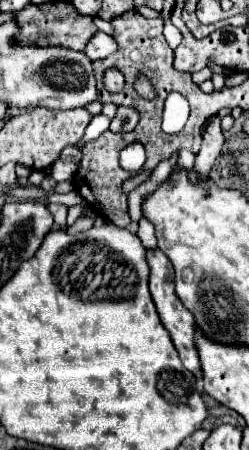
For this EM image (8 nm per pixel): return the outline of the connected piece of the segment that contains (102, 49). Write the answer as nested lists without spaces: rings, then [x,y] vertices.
[[[96,31],[96,35],[92,35],[92,39],[86,43],[86,49],[84,49],[84,53],[92,59],[92,61],[96,61],[96,59],[104,59],[104,57],[108,57],[112,51],[116,51],[116,41],[110,37],[110,35],[106,35],[106,33],[102,33],[102,31]]]

